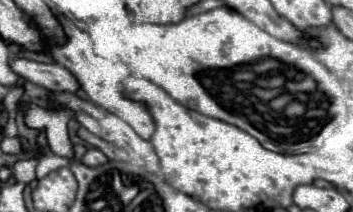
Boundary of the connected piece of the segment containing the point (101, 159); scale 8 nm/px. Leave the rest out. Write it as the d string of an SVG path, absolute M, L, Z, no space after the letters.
M91 148L91 150L87 150L87 154L81 158L81 162L85 162L87 166L101 166L101 164L107 162L107 156L105 156L101 150Z

